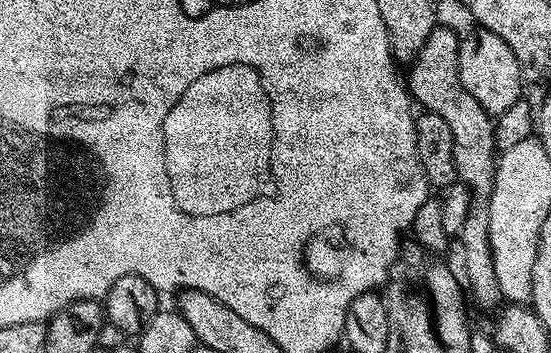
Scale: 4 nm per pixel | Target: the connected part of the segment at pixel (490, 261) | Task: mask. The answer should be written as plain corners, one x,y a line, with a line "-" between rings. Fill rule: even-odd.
445,24
435,26
428,40
424,40
424,48
420,48
409,67
408,93
419,107
422,105
423,111
448,120
458,181
470,189
470,211
464,220
464,228
456,236
457,241
462,241
462,266
466,269
466,278
470,281
475,300
486,306
497,307
503,297
494,267
494,250
490,246
490,201
498,167
494,118
487,110
480,108
476,96
472,96
472,92
460,84
459,45
459,35
454,35

